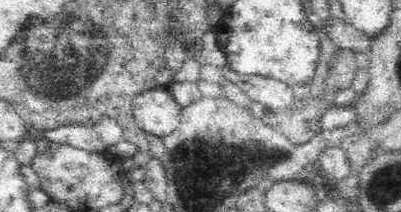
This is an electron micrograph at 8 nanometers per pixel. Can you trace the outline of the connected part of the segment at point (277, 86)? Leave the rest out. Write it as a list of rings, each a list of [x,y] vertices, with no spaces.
[[[231,69],[226,73],[226,79],[237,84],[252,101],[264,106],[285,107],[294,97],[293,86],[270,75],[245,75]]]

